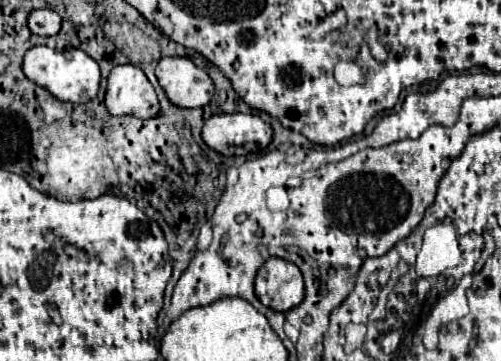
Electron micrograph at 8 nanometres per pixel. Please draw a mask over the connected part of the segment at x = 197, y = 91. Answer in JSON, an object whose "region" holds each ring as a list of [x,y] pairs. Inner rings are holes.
{"region":[[[162,57],[156,67],[156,77],[176,107],[204,107],[214,93],[208,73],[196,67],[188,57]]]}

